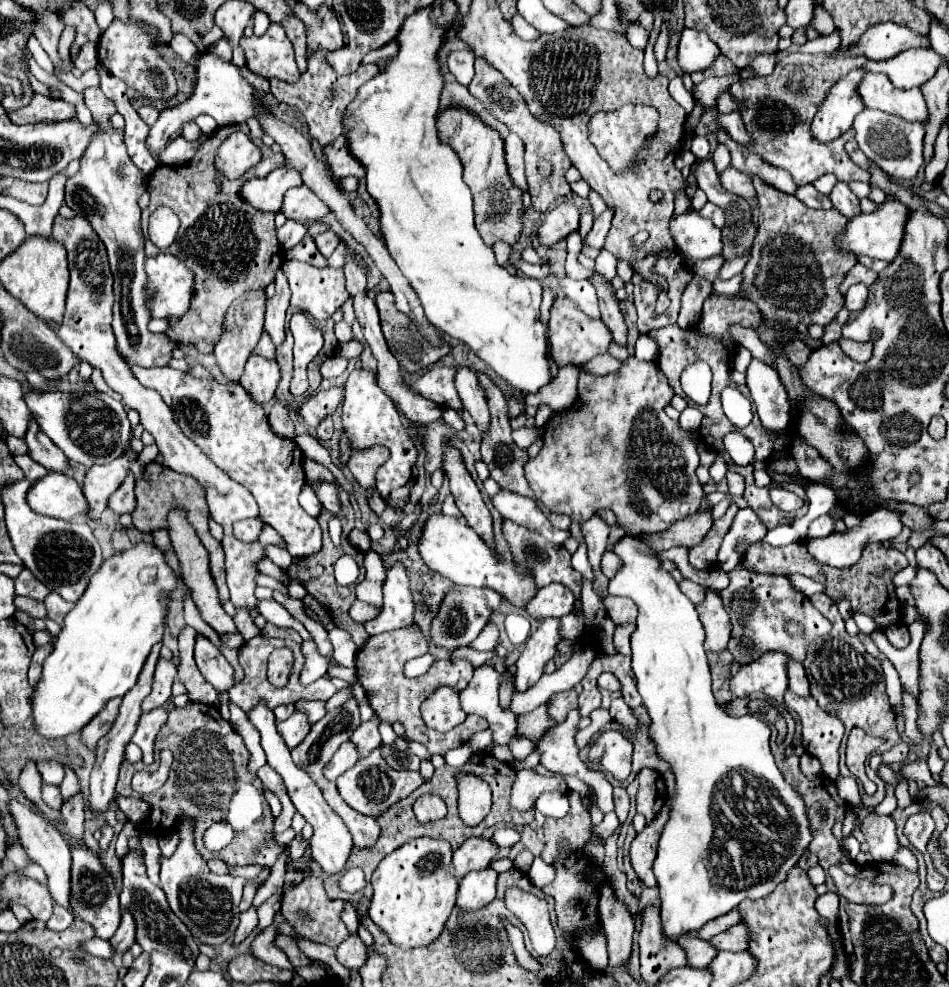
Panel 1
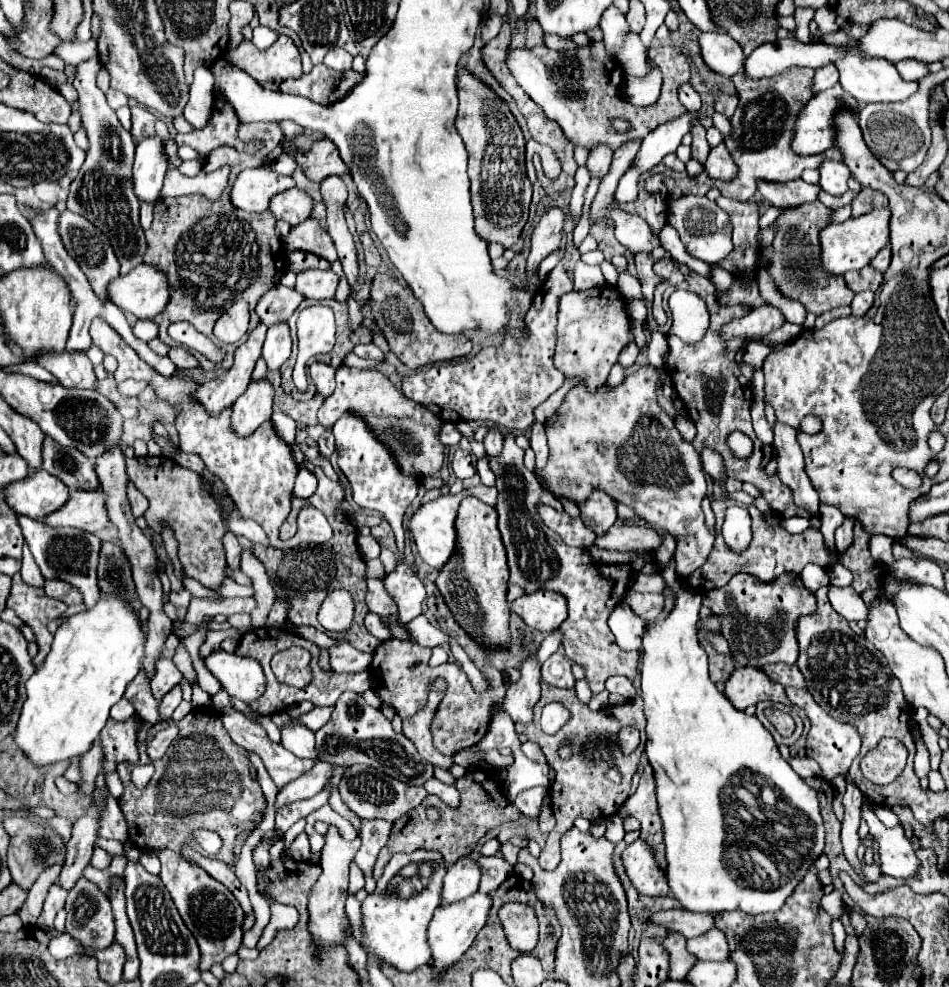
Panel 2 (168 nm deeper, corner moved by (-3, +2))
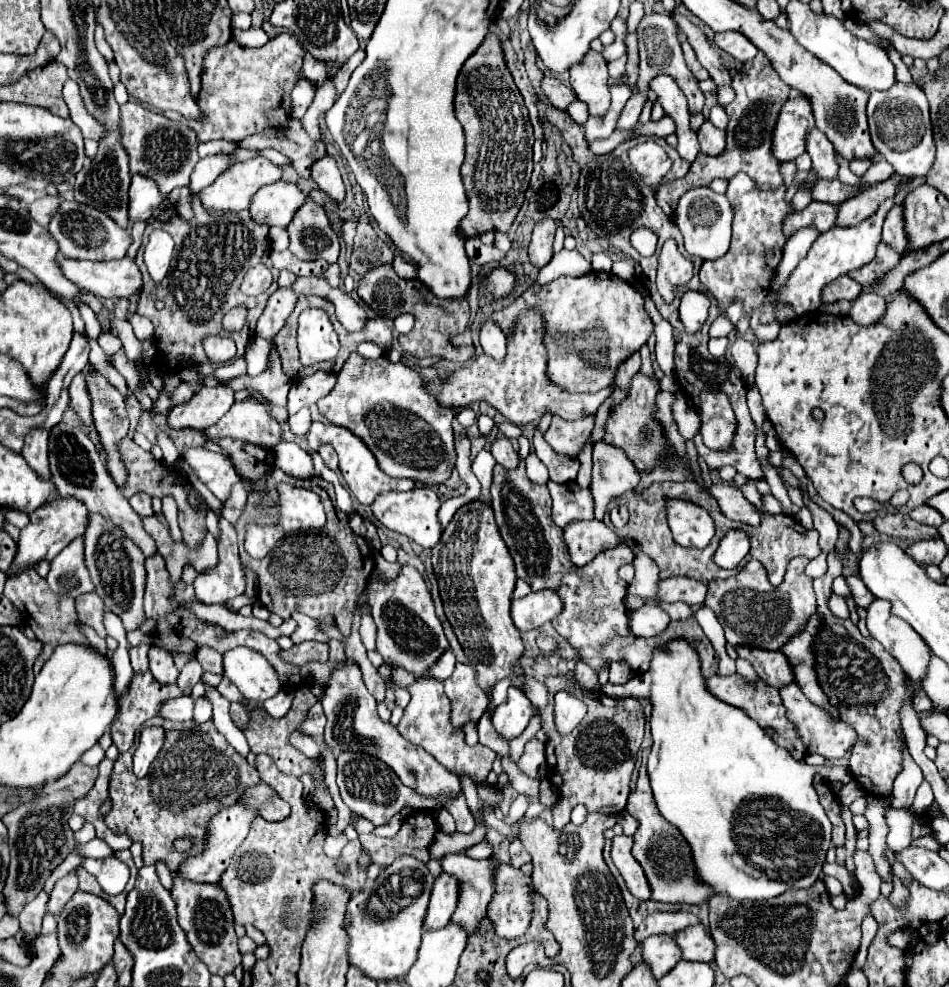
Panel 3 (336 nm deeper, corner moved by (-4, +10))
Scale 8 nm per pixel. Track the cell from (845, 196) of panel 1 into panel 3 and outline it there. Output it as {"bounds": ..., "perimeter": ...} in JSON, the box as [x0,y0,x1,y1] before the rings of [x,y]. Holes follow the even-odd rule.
{"bounds":[805,128,837,178],"perimeter":[[[811,128],[805,136],[805,148],[813,160],[813,170],[821,178],[835,178],[837,176],[837,162],[835,162],[835,150],[827,136],[819,132],[817,128]]]}

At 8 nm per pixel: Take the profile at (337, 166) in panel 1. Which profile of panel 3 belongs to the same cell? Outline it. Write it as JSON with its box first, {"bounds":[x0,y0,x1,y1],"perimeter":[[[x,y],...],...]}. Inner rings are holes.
{"bounds":[237,120,327,178],"perimeter":[[[291,120],[287,134],[279,134],[279,130],[263,130],[259,134],[247,136],[245,140],[237,142],[239,148],[247,150],[265,150],[273,148],[285,154],[301,178],[309,178],[311,164],[327,154],[323,142],[313,142],[309,134],[303,130],[299,120]]]}

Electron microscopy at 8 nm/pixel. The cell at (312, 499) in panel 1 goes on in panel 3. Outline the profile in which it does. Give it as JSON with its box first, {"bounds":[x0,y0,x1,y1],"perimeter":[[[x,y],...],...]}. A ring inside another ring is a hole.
{"bounds":[275,440,313,478],"perimeter":[[[281,440],[275,446],[275,466],[279,466],[285,474],[295,476],[295,478],[311,478],[313,476],[311,456],[295,442]]]}

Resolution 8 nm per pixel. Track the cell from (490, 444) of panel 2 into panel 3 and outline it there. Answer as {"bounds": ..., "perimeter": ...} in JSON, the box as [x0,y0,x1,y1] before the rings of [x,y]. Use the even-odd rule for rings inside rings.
{"bounds":[491,438,519,470],"perimeter":[[[497,438],[491,446],[491,454],[495,456],[497,464],[501,464],[505,470],[513,470],[519,466],[519,454],[513,450],[509,438]]]}

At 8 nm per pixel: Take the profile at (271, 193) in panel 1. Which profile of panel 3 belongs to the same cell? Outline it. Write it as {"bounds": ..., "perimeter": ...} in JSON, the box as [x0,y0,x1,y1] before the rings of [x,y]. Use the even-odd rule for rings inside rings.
{"bounds":[197,156,281,212],"perimeter":[[[257,156],[245,162],[235,164],[229,172],[225,172],[223,176],[219,176],[213,184],[205,186],[201,192],[197,192],[197,196],[201,198],[201,204],[205,210],[213,210],[213,212],[241,212],[247,210],[247,206],[251,204],[251,196],[267,184],[273,184],[281,178],[281,168],[271,164],[267,158]]]}

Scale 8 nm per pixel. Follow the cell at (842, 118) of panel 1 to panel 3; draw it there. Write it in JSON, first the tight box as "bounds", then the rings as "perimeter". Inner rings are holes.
{"bounds":[771,96,815,162],"perimeter":[[[803,96],[795,100],[787,100],[783,104],[783,110],[779,112],[779,118],[773,130],[771,154],[779,162],[795,160],[799,154],[805,152],[803,134],[807,134],[811,126],[815,126],[815,120],[811,116],[811,104]]]}

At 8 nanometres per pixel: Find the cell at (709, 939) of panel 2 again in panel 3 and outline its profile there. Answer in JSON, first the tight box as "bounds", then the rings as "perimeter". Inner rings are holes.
{"bounds":[673,924,715,962],"perimeter":[[[693,924],[673,936],[675,944],[681,948],[683,960],[689,962],[711,962],[715,954],[713,938],[705,932],[703,924]]]}

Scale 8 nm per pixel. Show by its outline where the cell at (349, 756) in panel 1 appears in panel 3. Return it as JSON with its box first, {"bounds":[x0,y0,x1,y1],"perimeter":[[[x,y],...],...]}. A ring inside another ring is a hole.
{"bounds":[177,804,255,884],"perimeter":[[[233,804],[231,808],[225,808],[219,814],[215,814],[211,818],[211,822],[207,824],[207,846],[205,846],[205,850],[201,854],[197,854],[197,856],[189,856],[181,864],[181,868],[177,870],[177,874],[181,878],[185,878],[185,880],[199,882],[199,884],[219,882],[223,870],[227,870],[227,866],[229,866],[229,862],[231,862],[231,858],[235,854],[235,848],[247,836],[251,818],[255,818],[255,814],[247,814],[247,810],[243,810],[243,806],[239,806],[239,804]]]}

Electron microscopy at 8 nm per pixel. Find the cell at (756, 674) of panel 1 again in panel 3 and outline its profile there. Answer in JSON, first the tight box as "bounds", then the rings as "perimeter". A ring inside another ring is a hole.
{"bounds":[705,674,805,760],"perimeter":[[[715,674],[715,676],[711,676],[711,678],[705,680],[705,686],[707,686],[707,690],[709,690],[715,698],[719,698],[721,702],[731,704],[731,706],[735,706],[735,708],[741,708],[741,710],[743,710],[749,718],[753,718],[763,730],[771,728],[771,730],[773,730],[773,736],[771,736],[771,738],[775,740],[775,744],[781,746],[781,748],[785,748],[793,758],[803,760],[803,756],[805,756],[805,746],[799,742],[797,729],[793,728],[791,722],[787,722],[787,718],[785,718],[783,702],[781,702],[781,698],[779,698],[779,690],[777,690],[777,688],[763,686],[761,680],[759,680],[755,686],[751,686],[751,684],[747,684],[747,682],[743,680],[743,676],[739,676],[739,674],[731,674],[731,676],[719,676],[719,674]]]}

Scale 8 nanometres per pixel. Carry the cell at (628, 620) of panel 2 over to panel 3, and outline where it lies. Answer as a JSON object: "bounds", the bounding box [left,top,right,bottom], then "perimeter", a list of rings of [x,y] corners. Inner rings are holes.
{"bounds":[631,604,671,636],"perimeter":[[[647,604],[631,612],[631,628],[635,636],[655,636],[663,632],[669,622],[671,622],[669,614],[661,610],[657,604]]]}

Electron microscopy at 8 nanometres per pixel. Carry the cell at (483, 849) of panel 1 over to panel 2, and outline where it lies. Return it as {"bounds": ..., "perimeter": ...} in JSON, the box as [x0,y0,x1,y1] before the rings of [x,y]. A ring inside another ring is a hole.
{"bounds":[442,856,482,904],"perimeter":[[[468,856],[458,858],[446,872],[442,904],[450,904],[474,894],[480,886],[480,876],[482,870],[478,866],[478,860],[472,860]]]}

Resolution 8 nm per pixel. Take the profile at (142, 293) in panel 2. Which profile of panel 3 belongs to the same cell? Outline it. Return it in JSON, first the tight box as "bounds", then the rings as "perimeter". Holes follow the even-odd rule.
{"bounds":[57,256,141,298],"perimeter":[[[57,256],[59,270],[67,280],[71,280],[79,290],[87,290],[97,298],[129,298],[141,290],[141,272],[137,264],[129,258],[111,262],[91,262],[91,260],[71,260]]]}

